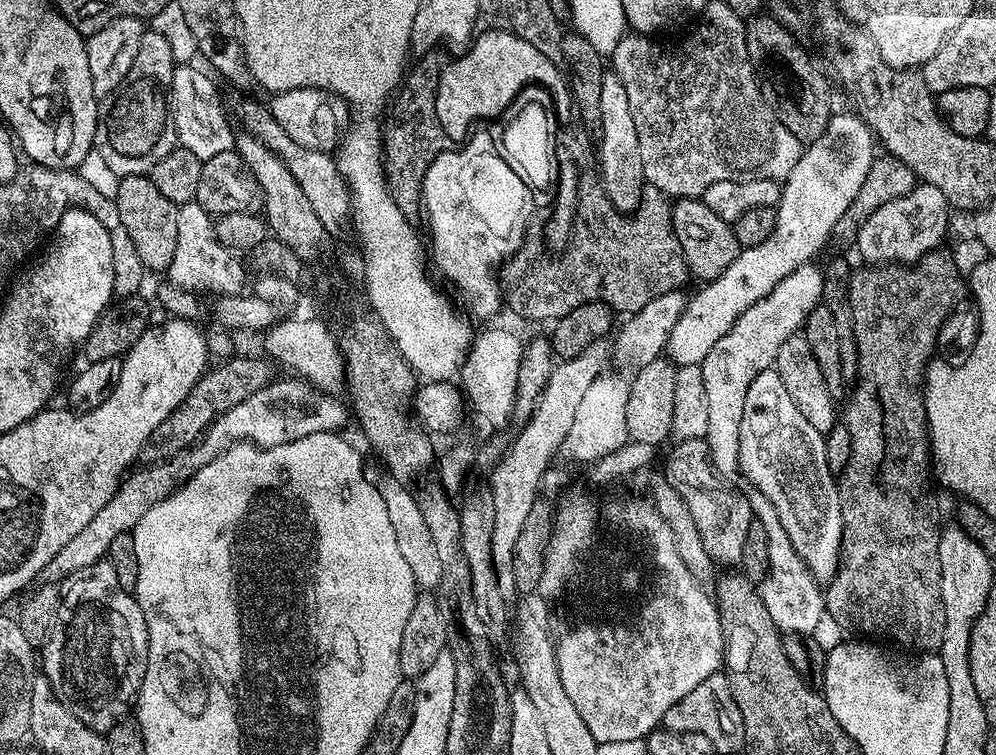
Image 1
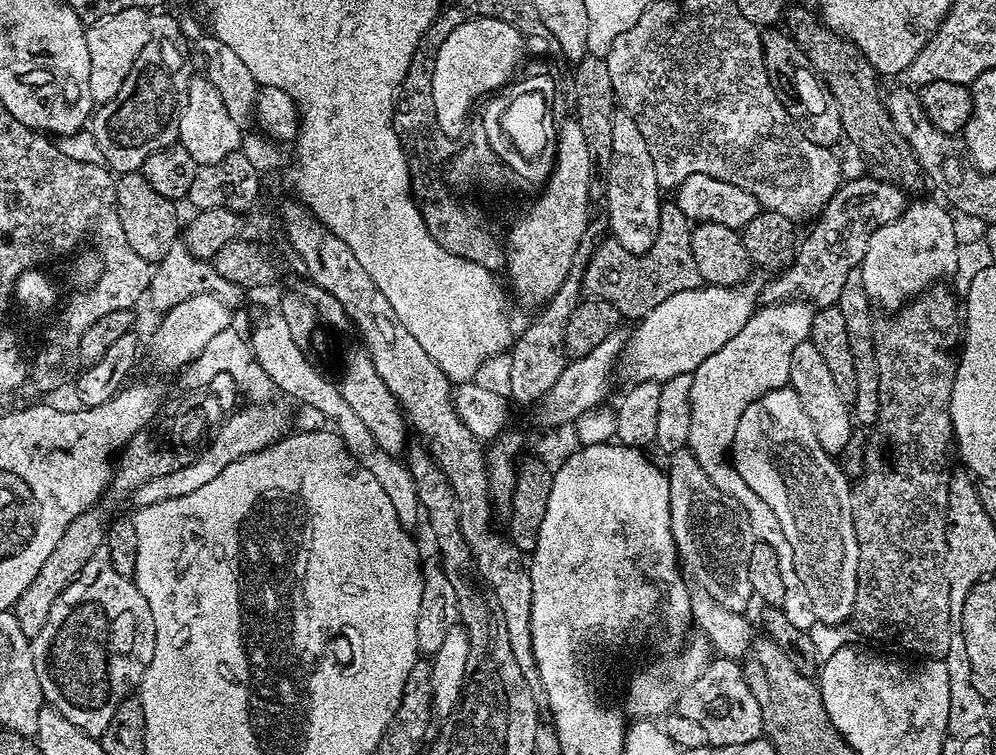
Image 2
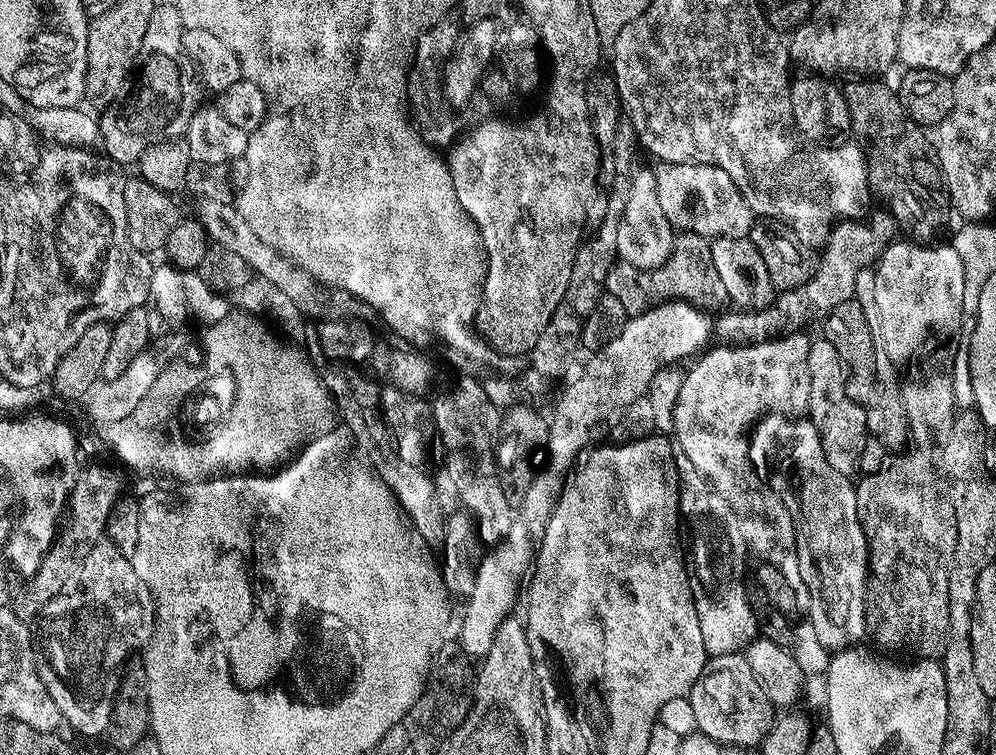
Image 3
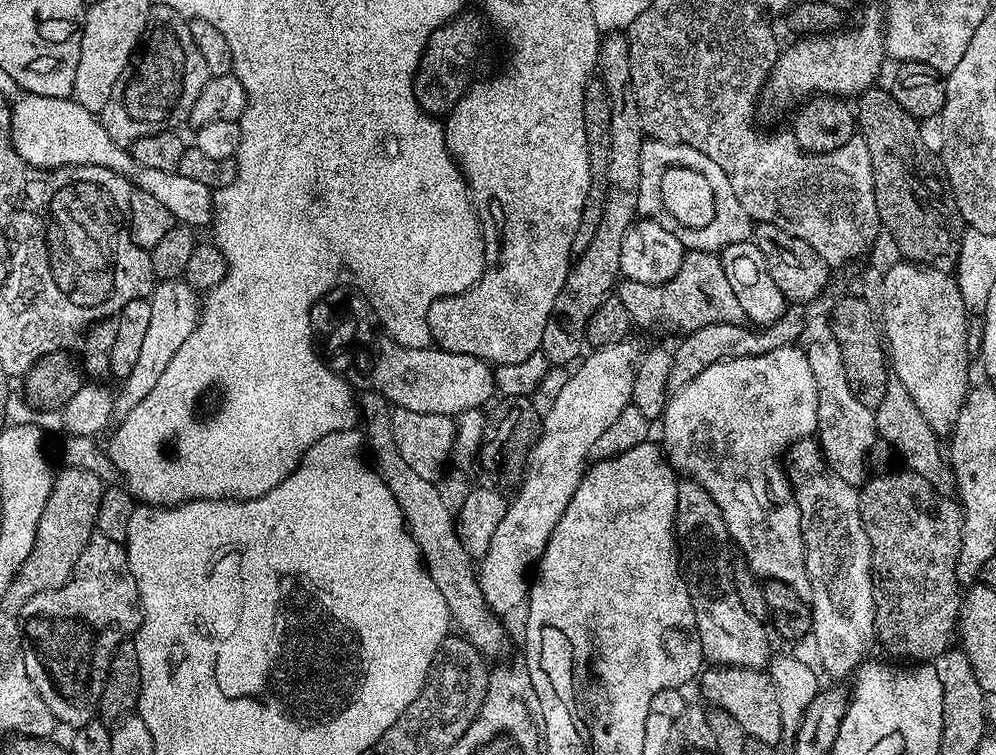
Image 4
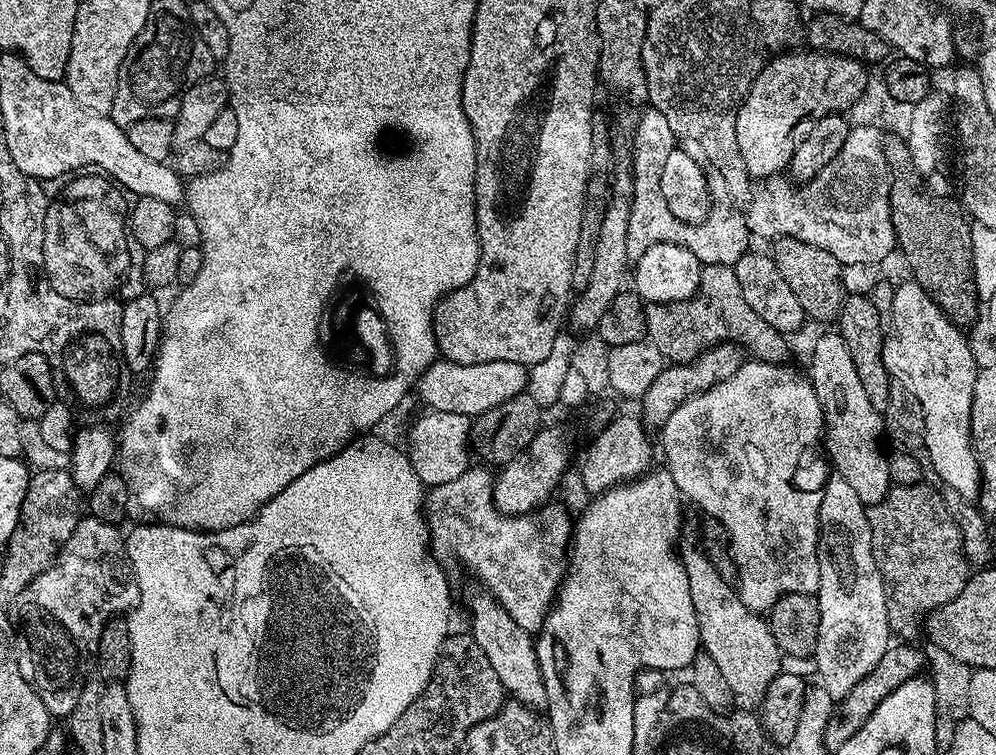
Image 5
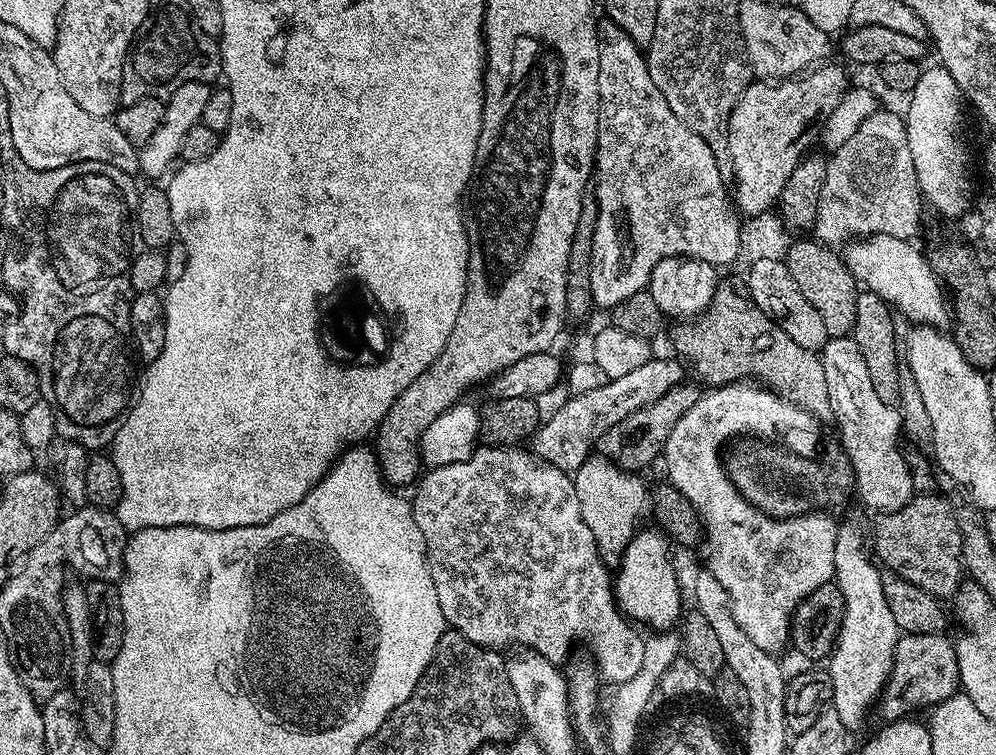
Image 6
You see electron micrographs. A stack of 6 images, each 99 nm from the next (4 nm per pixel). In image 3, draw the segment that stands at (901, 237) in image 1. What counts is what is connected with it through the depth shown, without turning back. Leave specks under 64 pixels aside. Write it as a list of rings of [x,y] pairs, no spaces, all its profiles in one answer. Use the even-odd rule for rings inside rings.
[[[908,238],[893,239],[880,254],[874,265],[874,303],[877,316],[874,328],[885,340],[888,353],[895,356],[900,366],[907,364],[912,355],[919,353],[927,336],[928,327],[948,328],[956,320],[957,309],[964,294],[964,275],[962,258],[958,258],[955,243],[936,244],[937,242],[913,242]]]

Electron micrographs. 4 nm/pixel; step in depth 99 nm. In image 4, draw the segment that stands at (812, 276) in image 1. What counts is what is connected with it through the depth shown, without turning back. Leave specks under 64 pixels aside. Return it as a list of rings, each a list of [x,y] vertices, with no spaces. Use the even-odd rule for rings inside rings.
[[[789,346],[770,350],[770,354],[758,354],[758,358],[734,358],[733,360],[718,362],[714,366],[710,366],[710,370],[702,370],[702,374],[698,374],[698,378],[688,381],[669,395],[668,402],[664,405],[662,423],[664,423],[662,447],[668,463],[681,477],[698,482],[707,490],[710,498],[714,498],[718,510],[722,510],[722,518],[728,527],[731,543],[735,547],[736,544],[740,547],[738,548],[739,555],[746,558],[750,570],[754,570],[754,574],[760,577],[761,581],[786,582],[786,586],[790,586],[799,596],[811,597],[812,587],[810,586],[810,574],[806,570],[802,518],[796,505],[796,493],[781,464],[782,457],[797,440],[811,437],[818,428],[818,386],[814,386],[814,374],[810,370],[807,351],[800,346]]]

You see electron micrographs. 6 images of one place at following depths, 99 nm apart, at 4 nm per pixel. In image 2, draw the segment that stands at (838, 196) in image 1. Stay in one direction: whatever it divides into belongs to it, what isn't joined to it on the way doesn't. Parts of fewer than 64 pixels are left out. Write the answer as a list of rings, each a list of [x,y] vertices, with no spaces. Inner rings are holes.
[[[749,278],[735,288],[701,286],[682,290],[666,298],[666,302],[658,302],[658,306],[635,325],[636,333],[630,336],[622,364],[628,367],[633,376],[631,379],[636,382],[663,382],[677,374],[693,373],[706,362],[706,358],[710,358],[710,354],[722,350],[722,346],[746,326],[752,313],[757,311],[761,296],[762,284],[755,278]]]

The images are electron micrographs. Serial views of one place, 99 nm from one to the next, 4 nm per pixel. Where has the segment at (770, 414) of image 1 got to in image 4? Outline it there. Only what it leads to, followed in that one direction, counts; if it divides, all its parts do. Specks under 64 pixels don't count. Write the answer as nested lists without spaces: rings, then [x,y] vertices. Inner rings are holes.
[[[812,438],[797,440],[788,449],[786,475],[796,493],[796,505],[802,518],[806,570],[812,587],[810,636],[816,639],[819,667],[824,667],[832,676],[844,676],[847,672],[849,675],[865,663],[867,652],[872,644],[874,648],[876,640],[872,551],[858,514],[860,494],[829,470],[819,443]]]

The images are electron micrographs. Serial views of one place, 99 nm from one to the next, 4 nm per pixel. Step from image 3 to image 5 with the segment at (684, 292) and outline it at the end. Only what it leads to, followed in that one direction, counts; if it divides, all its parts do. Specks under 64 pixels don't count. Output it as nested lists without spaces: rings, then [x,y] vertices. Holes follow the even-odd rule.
[[[706,264],[700,269],[700,281],[695,296],[685,300],[672,300],[668,304],[649,303],[645,310],[647,339],[658,346],[658,354],[664,356],[665,361],[674,364],[685,364],[706,348],[716,344],[737,344],[742,346],[749,357],[764,360],[768,364],[784,364],[788,356],[788,344],[785,333],[774,330],[770,322],[758,318],[757,312],[750,307],[750,302],[742,294],[742,286],[738,286],[738,274],[731,264]]]

